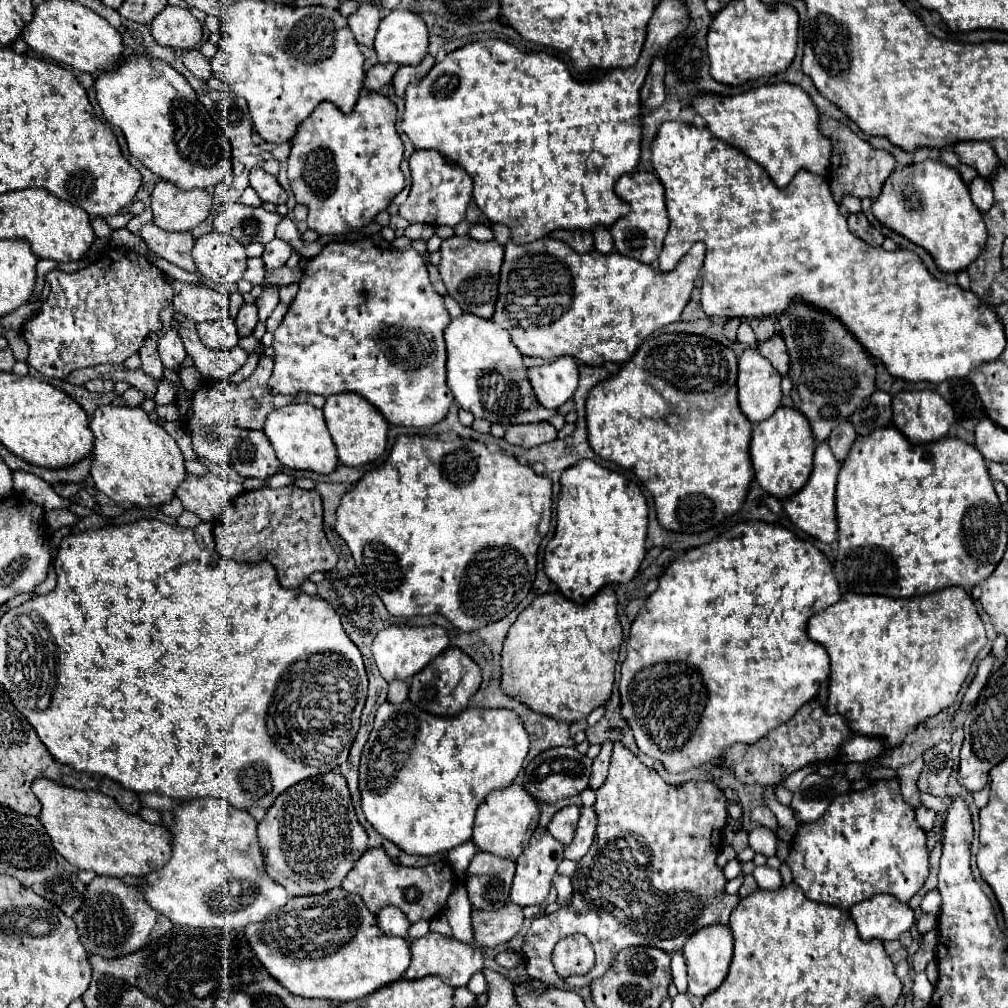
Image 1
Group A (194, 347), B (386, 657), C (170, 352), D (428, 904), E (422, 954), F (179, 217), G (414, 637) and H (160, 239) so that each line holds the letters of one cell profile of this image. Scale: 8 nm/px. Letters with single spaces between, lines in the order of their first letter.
A
B G
C
D
E
F
H

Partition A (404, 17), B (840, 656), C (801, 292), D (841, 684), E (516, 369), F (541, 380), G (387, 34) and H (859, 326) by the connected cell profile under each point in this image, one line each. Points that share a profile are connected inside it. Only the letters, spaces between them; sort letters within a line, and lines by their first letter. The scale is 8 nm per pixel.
A G
B D
C H
E
F

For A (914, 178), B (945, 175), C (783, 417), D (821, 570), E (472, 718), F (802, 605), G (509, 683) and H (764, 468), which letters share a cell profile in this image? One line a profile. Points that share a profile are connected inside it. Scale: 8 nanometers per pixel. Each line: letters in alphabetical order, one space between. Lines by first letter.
A B
C H
D F
E
G

